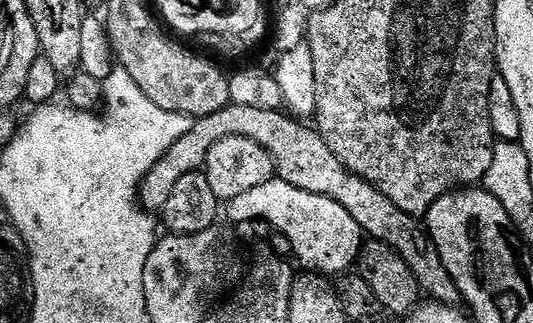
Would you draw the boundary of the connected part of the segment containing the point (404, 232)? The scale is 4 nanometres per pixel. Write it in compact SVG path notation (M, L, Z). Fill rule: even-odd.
M232 104L212 115L197 118L192 131L176 139L176 143L168 147L164 159L160 159L160 163L156 163L156 167L152 167L142 180L140 204L147 211L161 211L168 203L168 195L172 195L172 187L176 187L176 182L183 175L199 172L206 164L208 151L212 151L212 147L216 147L220 139L248 137L268 151L268 155L274 160L274 171L278 179L303 191L327 196L328 199L340 203L359 224L367 238L392 247L392 251L396 251L396 255L400 255L400 259L408 263L408 271L416 275L419 290L429 300L438 301L441 305L457 306L460 301L458 288L440 260L440 251L425 224L419 218L408 215L408 211L400 211L400 207L396 207L396 203L392 203L392 199L388 199L384 191L376 191L372 183L348 171L348 167L340 163L332 147L324 143L317 128L310 126L309 129L306 125L309 124L295 119L282 109L260 111L260 107L240 107Z

